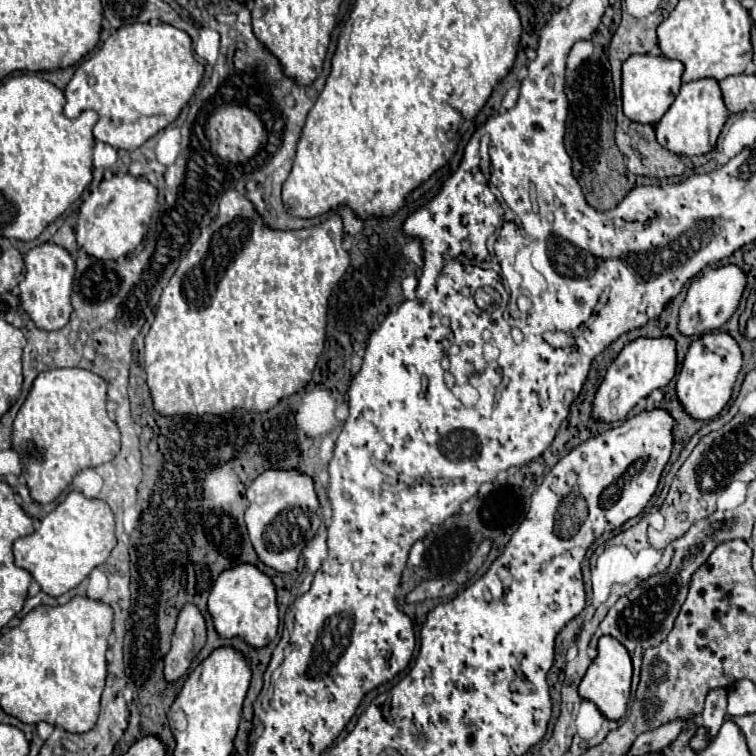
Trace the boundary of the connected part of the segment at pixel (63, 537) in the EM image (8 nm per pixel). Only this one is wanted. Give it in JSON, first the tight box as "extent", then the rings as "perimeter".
{"extent":[13,490,115,596],"perimeter":[[[73,490],[41,520],[41,526],[31,536],[23,536],[13,544],[13,554],[15,566],[27,570],[45,594],[61,596],[75,588],[95,566],[105,564],[113,548],[115,522],[109,506]]]}

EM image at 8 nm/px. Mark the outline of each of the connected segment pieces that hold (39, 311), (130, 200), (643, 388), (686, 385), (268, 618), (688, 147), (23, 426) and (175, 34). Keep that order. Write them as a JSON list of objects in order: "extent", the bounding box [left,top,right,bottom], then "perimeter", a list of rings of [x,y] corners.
[{"extent":[19,244,75,330],"perimeter":[[[39,244],[25,254],[25,280],[19,284],[19,300],[23,310],[41,330],[59,330],[69,322],[73,311],[71,295],[73,292],[73,274],[75,260],[71,254],[57,244]]]},{"extent":[75,173,155,260],"perimeter":[[[117,173],[113,178],[103,180],[99,184],[99,190],[91,192],[83,200],[79,208],[79,220],[75,226],[77,244],[85,248],[89,256],[95,256],[99,260],[117,260],[119,256],[133,252],[141,244],[143,236],[149,230],[155,206],[155,186],[151,186],[145,178],[133,178],[131,174]]]},{"extent":[593,336,677,422],"perimeter":[[[673,336],[659,338],[637,338],[629,342],[619,356],[609,366],[605,380],[595,396],[593,416],[601,422],[615,422],[627,416],[627,412],[643,398],[649,396],[655,388],[663,388],[675,376],[677,370],[677,342]]]},{"extent":[677,332,743,420],"perimeter":[[[707,332],[701,336],[701,346],[703,348],[699,348],[699,338],[689,346],[681,372],[677,376],[677,396],[689,416],[697,420],[711,420],[731,400],[733,384],[743,364],[743,354],[737,340],[729,332]]]},{"extent":[207,562,279,648],"perimeter":[[[245,562],[245,564],[233,566],[231,570],[223,570],[215,580],[207,600],[207,608],[213,616],[215,630],[223,638],[243,636],[255,648],[269,644],[277,636],[277,626],[279,626],[275,594],[277,592],[271,576],[267,576],[255,564]]]},{"extent":[655,78,729,156],"perimeter":[[[705,78],[705,80],[695,80],[689,84],[683,84],[675,102],[671,104],[671,108],[665,112],[665,116],[655,126],[657,142],[661,148],[671,150],[681,156],[707,154],[715,148],[717,136],[727,118],[729,118],[729,112],[723,104],[717,80]]]},{"extent":[11,368,121,504],"perimeter":[[[59,368],[59,370],[41,372],[35,378],[27,400],[23,402],[23,406],[17,412],[17,418],[13,422],[13,434],[11,434],[13,450],[19,454],[19,460],[23,466],[21,474],[29,486],[29,494],[35,502],[39,502],[39,504],[53,502],[71,484],[71,480],[77,472],[81,472],[83,468],[93,468],[93,466],[105,464],[105,462],[113,460],[113,456],[117,456],[121,434],[119,434],[115,422],[109,420],[105,402],[107,402],[107,384],[105,384],[105,380],[101,380],[97,374],[93,374],[89,370]]]},{"extent":[65,24,203,150],"perimeter":[[[129,24],[79,64],[65,86],[65,116],[77,118],[83,110],[95,110],[99,114],[93,126],[95,140],[117,150],[135,150],[179,116],[201,76],[203,64],[195,60],[187,32],[169,24]]]}]

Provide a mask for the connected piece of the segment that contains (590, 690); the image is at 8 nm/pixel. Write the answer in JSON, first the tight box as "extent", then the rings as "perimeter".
{"extent":[579,636,633,720],"perimeter":[[[601,636],[597,644],[597,658],[587,668],[587,674],[579,684],[579,694],[581,698],[591,700],[609,720],[619,720],[627,710],[627,702],[631,694],[631,674],[633,674],[633,666],[627,648],[613,636]]]}

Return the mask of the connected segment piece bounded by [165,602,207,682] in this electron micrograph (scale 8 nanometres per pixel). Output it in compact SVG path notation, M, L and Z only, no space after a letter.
M187 602L177 616L177 626L171 638L171 650L165 656L165 678L169 682L181 678L187 672L193 658L203 648L205 636L207 626L201 610L195 604Z

